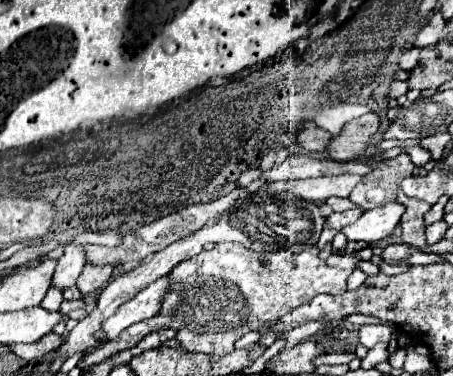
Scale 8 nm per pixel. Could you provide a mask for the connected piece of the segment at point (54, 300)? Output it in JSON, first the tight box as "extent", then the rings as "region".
{"extent":[40,288,62,312],"region":[[[50,288],[44,300],[40,302],[40,306],[44,306],[46,310],[56,310],[56,312],[60,312],[60,304],[62,304],[62,292],[56,288]]]}

